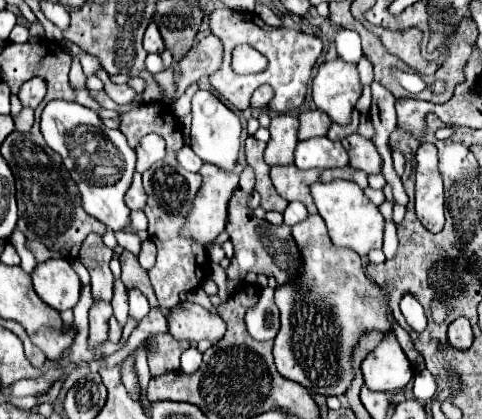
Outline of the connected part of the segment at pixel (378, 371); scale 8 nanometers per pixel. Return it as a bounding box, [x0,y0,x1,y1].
[361,332,413,392]

